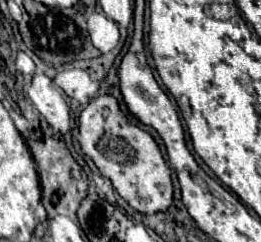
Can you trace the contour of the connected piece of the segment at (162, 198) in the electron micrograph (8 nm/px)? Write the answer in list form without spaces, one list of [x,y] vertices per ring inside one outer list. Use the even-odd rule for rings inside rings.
[[[114,96],[94,98],[80,114],[78,140],[82,152],[96,164],[100,174],[112,182],[118,194],[140,214],[166,212],[172,204],[172,172],[166,166],[158,144],[122,114]]]

